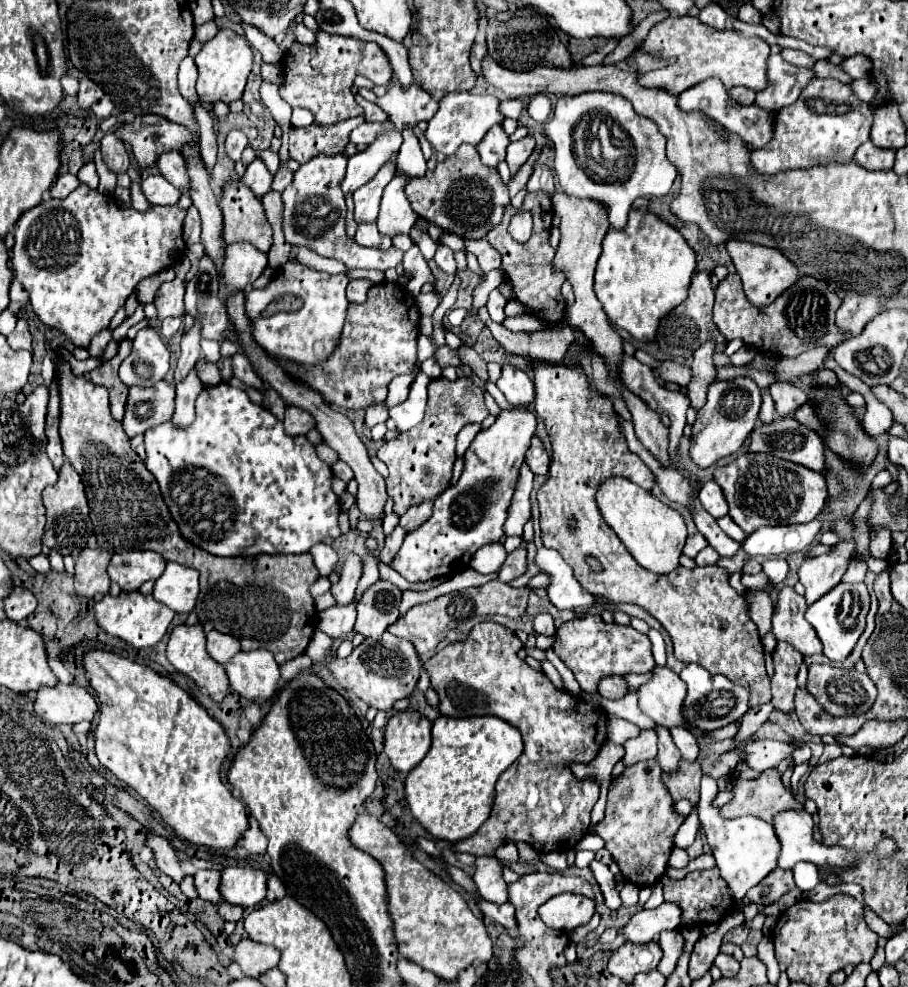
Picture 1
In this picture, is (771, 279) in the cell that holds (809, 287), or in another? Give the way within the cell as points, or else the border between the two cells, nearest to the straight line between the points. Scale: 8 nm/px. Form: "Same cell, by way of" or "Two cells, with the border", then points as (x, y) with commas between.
Two cells, with the border (737, 273), (741, 276), (742, 286), (744, 287), (747, 299), (755, 307), (770, 305), (779, 295), (792, 288), (804, 276)

